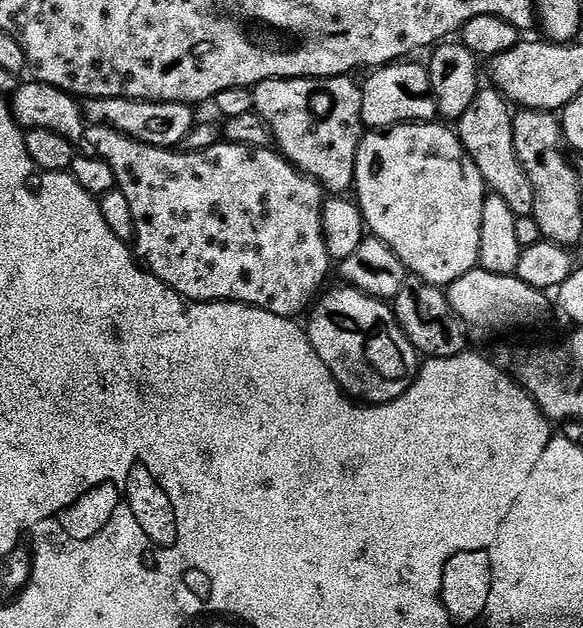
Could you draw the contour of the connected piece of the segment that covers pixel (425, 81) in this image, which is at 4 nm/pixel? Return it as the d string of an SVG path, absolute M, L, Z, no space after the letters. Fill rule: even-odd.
M402 60L374 69L369 76L361 86L361 120L366 127L381 132L402 124L431 122L438 117L437 101L433 98L429 72L424 65L416 66L413 60Z

